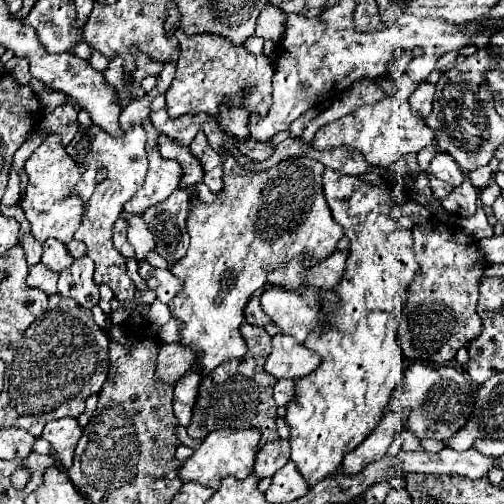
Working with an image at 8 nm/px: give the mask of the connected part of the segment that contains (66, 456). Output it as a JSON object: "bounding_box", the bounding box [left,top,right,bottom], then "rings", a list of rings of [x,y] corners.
{"bounding_box":[41,418,81,470],"rings":[[[59,418],[59,420],[45,424],[41,438],[45,438],[53,446],[59,462],[63,464],[63,468],[69,470],[73,464],[75,446],[81,438],[81,426],[77,424],[77,420],[75,418]]]}

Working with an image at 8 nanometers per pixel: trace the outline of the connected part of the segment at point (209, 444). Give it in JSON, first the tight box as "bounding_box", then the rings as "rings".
{"bounding_box":[179,428,259,490],"rings":[[[223,428],[223,430],[215,430],[215,432],[209,432],[207,438],[203,440],[201,448],[197,448],[193,452],[193,456],[183,462],[181,470],[179,470],[179,476],[183,478],[183,482],[199,482],[207,488],[213,488],[217,490],[221,480],[225,476],[235,476],[239,480],[245,480],[245,476],[249,476],[253,472],[253,466],[255,466],[255,456],[257,456],[257,450],[259,450],[259,432],[257,428],[251,428],[251,430],[229,430],[229,428]]]}

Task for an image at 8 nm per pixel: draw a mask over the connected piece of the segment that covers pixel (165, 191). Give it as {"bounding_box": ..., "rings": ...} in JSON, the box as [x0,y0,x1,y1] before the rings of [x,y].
{"bounding_box":[125,122,183,216],"rings":[[[151,122],[145,124],[145,132],[147,132],[145,148],[147,148],[147,158],[149,158],[149,172],[143,186],[125,204],[125,212],[137,214],[137,216],[141,216],[153,204],[165,202],[169,194],[179,188],[179,182],[183,178],[183,170],[177,162],[161,158],[157,150],[159,132],[153,128]]]}

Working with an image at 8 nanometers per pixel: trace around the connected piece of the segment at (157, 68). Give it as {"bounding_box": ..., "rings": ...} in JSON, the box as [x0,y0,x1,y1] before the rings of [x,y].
{"bounding_box":[133,58,163,82],"rings":[[[141,58],[137,70],[133,72],[133,78],[135,78],[135,82],[141,82],[141,80],[147,78],[147,76],[155,76],[155,78],[157,78],[157,76],[161,74],[161,70],[163,70],[163,64],[153,62],[153,60],[149,60],[149,58]]]}

